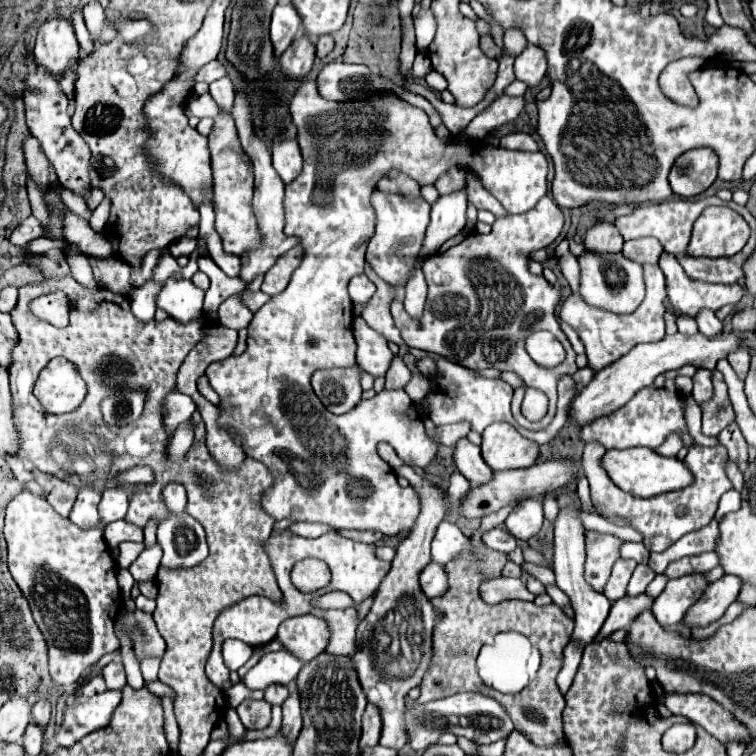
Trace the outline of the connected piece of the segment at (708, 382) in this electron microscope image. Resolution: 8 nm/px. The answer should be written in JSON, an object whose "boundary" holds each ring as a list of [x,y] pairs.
{"boundary":[[[698,368],[692,380],[694,380],[694,390],[692,390],[694,400],[696,400],[698,404],[710,400],[710,398],[712,398],[712,374],[710,374],[710,370]]]}

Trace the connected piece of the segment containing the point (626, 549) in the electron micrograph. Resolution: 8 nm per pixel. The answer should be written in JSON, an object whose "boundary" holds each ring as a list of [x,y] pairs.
{"boundary":[[[624,542],[622,546],[620,546],[620,556],[622,558],[634,558],[634,560],[638,560],[640,564],[644,564],[644,562],[648,562],[648,550],[642,546],[642,544],[638,544],[638,542]]]}

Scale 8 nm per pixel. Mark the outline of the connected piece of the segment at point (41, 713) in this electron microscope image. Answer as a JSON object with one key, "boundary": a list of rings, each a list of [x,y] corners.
{"boundary":[[[42,700],[38,704],[34,704],[32,708],[32,722],[38,726],[46,726],[50,720],[50,702]]]}

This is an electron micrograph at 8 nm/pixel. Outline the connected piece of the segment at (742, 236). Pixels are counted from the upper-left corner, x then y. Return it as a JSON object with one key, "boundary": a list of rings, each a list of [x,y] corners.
{"boundary":[[[710,206],[694,222],[690,256],[734,256],[748,242],[750,228],[746,220],[728,206]]]}

